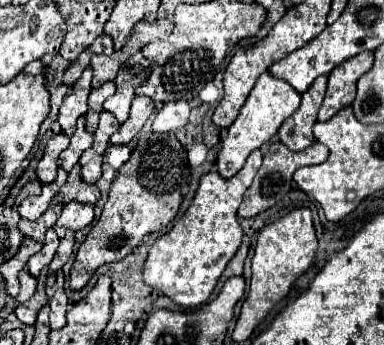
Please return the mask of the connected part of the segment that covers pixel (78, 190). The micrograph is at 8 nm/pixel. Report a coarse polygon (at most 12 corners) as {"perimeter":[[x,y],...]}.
{"perimeter":[[79,165],[53,203],[97,203],[99,187],[81,181]]}

